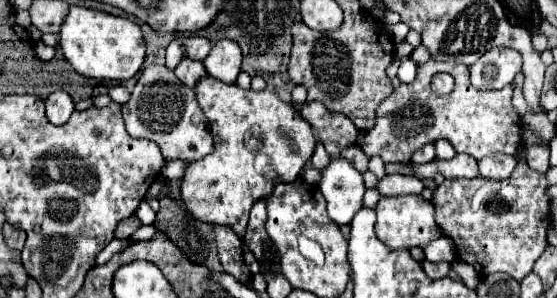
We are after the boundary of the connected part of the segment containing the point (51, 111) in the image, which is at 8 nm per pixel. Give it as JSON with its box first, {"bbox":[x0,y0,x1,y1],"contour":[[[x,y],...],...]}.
{"bbox":[46,91,74,125],"contour":[[[56,91],[50,93],[46,99],[46,117],[54,125],[62,125],[68,121],[68,117],[74,111],[74,103],[66,91]]]}

